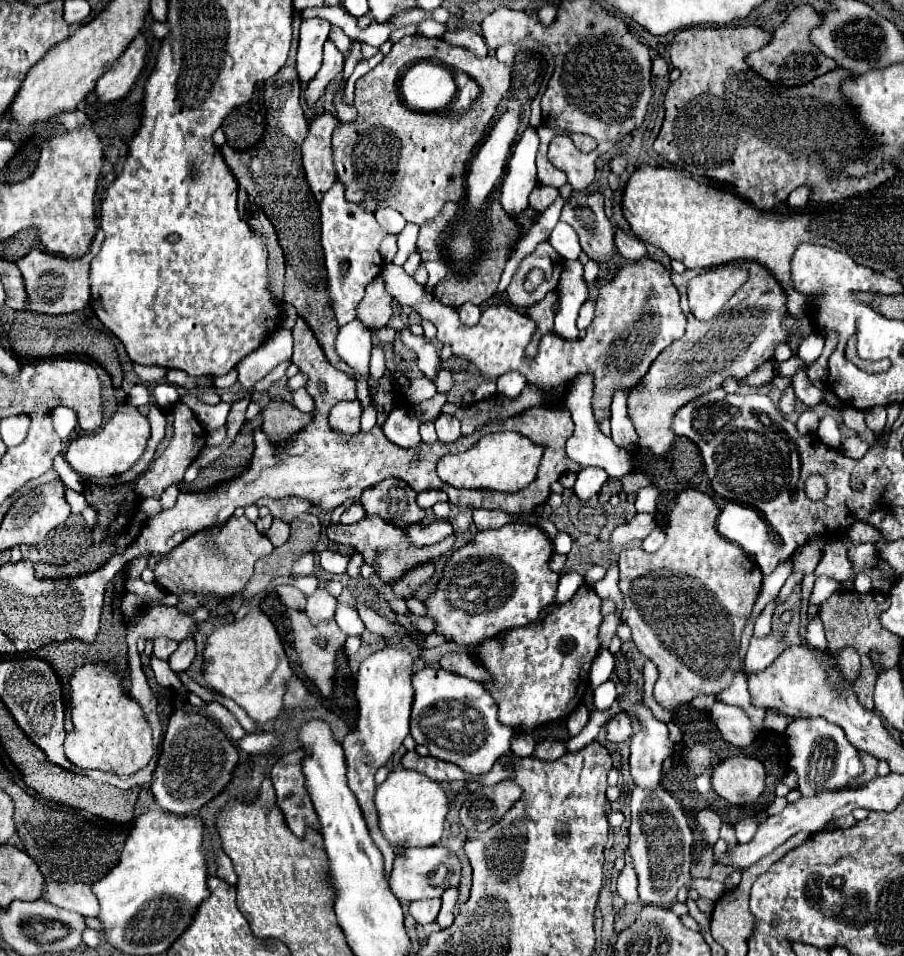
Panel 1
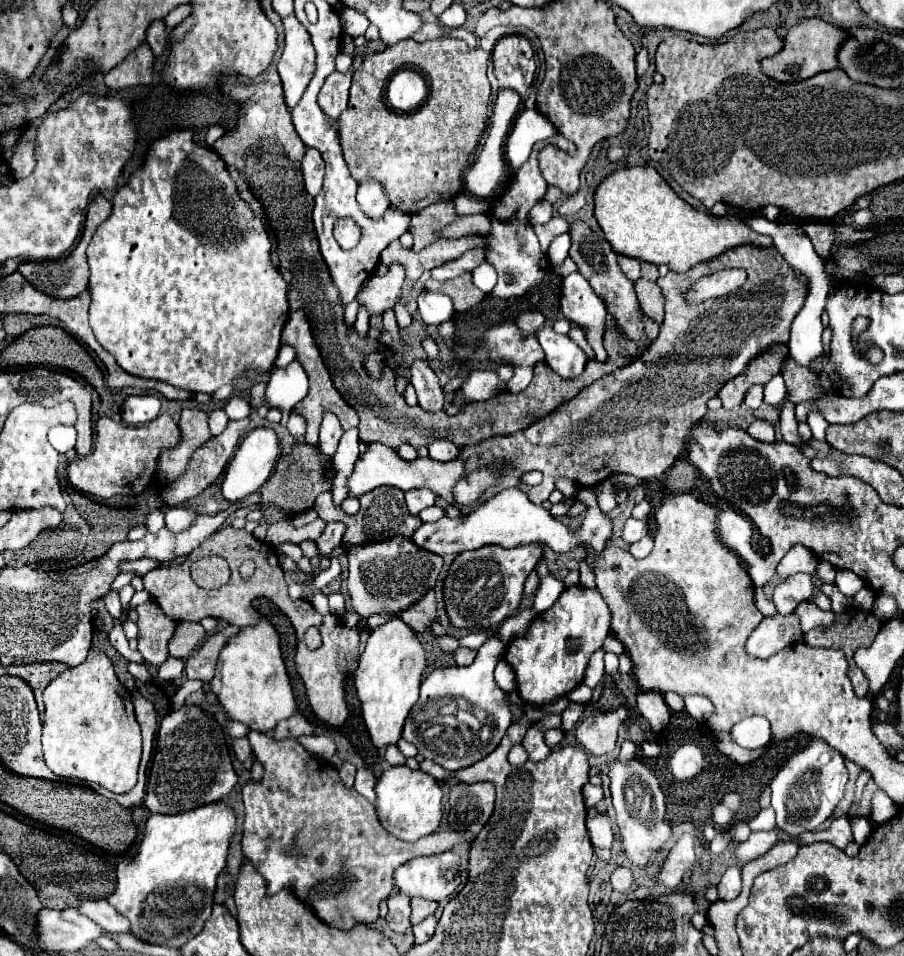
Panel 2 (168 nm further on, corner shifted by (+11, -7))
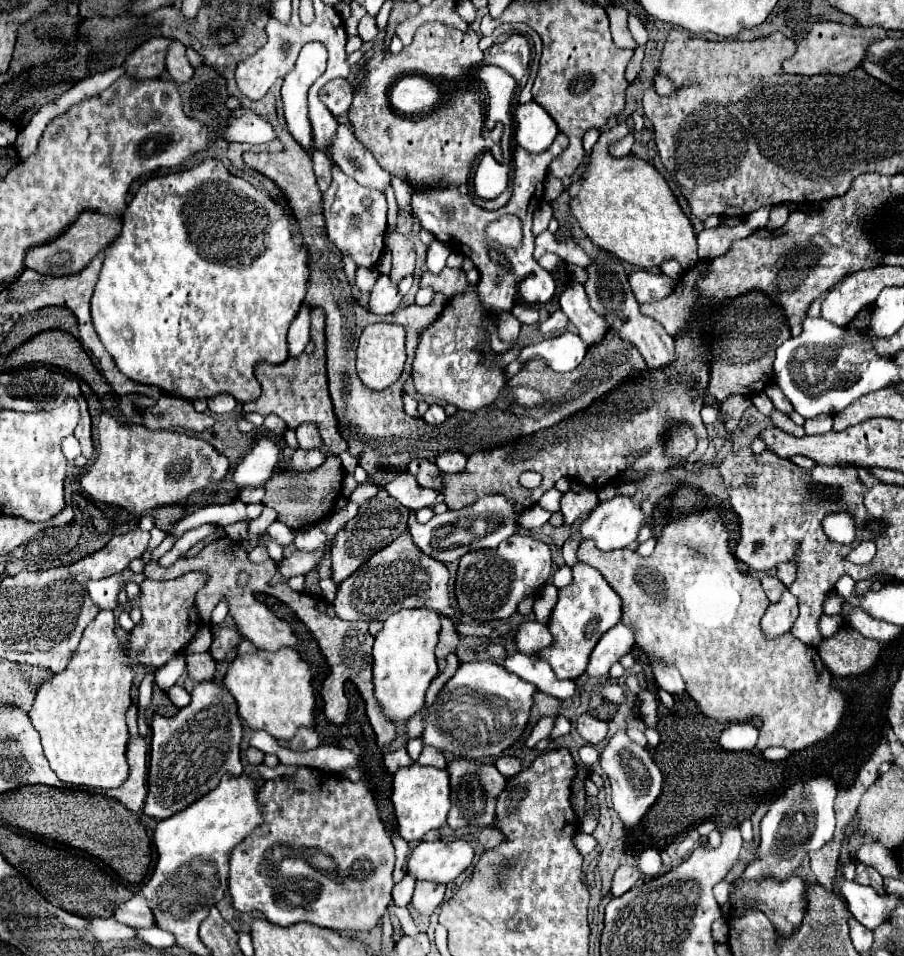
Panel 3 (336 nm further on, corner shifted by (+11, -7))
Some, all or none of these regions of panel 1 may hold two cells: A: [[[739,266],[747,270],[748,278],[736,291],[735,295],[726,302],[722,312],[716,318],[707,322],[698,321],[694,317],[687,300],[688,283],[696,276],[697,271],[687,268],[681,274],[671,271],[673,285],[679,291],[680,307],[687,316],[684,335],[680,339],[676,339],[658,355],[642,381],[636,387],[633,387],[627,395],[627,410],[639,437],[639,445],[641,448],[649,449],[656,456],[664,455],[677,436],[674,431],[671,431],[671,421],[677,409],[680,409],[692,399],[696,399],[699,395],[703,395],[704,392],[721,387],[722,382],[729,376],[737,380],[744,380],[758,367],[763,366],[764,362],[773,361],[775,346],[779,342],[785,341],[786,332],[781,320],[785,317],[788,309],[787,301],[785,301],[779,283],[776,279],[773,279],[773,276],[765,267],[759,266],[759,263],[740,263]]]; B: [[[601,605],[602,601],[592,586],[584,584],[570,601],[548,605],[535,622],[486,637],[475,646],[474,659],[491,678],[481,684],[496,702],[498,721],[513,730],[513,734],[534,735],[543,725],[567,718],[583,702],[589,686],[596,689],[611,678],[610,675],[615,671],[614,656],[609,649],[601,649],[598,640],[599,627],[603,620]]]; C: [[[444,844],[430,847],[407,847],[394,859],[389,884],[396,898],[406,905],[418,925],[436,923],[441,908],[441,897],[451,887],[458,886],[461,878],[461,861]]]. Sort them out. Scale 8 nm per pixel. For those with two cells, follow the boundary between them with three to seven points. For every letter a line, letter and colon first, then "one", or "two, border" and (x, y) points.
A: one
B: two, border (600, 647), (588, 671), (589, 685)
C: two, border (440, 898), (415, 900), (406, 905)

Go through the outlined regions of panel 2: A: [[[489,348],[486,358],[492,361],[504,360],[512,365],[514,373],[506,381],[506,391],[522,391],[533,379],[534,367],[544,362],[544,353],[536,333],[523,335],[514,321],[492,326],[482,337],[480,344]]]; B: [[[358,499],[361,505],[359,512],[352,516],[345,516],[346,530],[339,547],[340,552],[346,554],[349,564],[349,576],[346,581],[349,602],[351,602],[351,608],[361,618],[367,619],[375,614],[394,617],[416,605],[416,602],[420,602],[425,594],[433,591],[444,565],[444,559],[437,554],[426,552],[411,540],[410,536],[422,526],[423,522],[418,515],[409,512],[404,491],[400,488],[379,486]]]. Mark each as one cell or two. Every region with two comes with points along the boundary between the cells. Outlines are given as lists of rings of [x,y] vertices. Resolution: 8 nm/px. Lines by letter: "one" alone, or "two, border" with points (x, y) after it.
A: one
B: two, border (409, 537), (397, 535), (382, 541), (364, 543), (353, 547), (345, 553)

